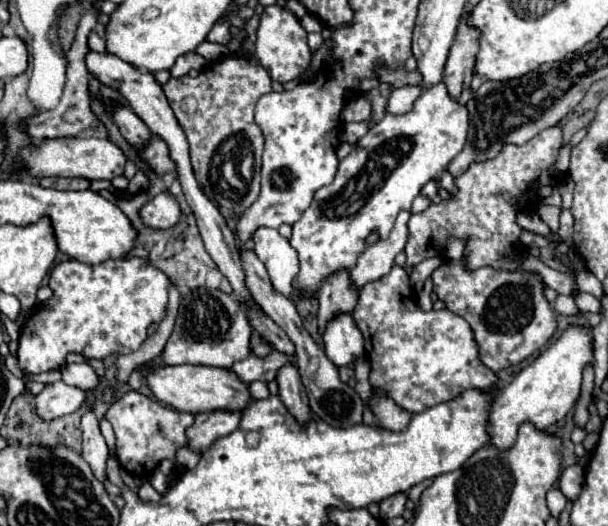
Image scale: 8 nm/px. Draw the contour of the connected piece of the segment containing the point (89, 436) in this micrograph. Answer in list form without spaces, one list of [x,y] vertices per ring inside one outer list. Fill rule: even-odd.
[[[91,411],[83,415],[81,429],[83,429],[83,453],[81,453],[81,457],[89,463],[91,471],[95,471],[95,479],[105,483],[107,481],[105,461],[107,461],[109,449],[105,445],[101,431],[99,431],[99,421],[95,419],[95,415]]]

